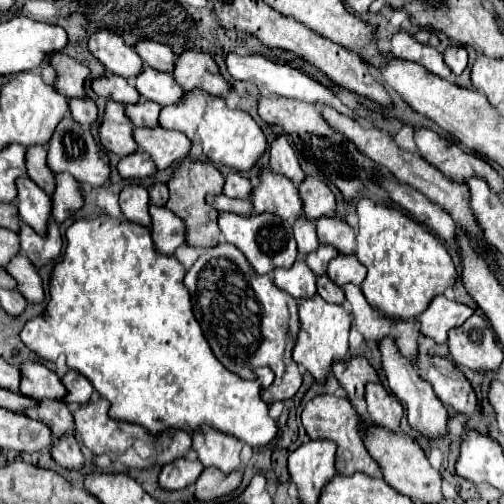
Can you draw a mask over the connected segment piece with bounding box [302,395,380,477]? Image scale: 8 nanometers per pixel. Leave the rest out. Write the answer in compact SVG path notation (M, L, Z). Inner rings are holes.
M318 395L314 397L302 411L302 425L310 439L328 439L338 445L336 449L336 471L338 475L354 475L354 473L366 473L370 477L380 475L380 465L368 455L364 437L362 437L362 419L358 417L352 403L344 397L336 395Z

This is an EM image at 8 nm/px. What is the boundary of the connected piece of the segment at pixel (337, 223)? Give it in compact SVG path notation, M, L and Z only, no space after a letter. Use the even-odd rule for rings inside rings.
M338 217L318 219L318 241L320 245L334 247L340 255L352 255L356 247L356 235L350 225L340 221Z

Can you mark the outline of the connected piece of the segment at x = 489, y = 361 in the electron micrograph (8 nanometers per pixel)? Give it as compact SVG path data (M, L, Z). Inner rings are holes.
M472 315L462 327L450 331L448 347L454 363L472 371L498 371L502 349L484 315Z

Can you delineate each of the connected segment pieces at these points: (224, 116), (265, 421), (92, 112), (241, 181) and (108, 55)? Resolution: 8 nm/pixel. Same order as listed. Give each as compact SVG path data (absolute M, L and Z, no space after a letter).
M206 91L186 93L180 103L162 107L160 125L164 129L182 131L192 143L196 139L204 155L212 163L224 165L236 171L250 171L266 153L266 137L260 125L250 117L250 113L240 111L240 109L230 109L222 97L214 97Z
M98 215L98 219L74 221L66 231L66 239L66 253L52 273L46 317L42 313L30 319L20 331L20 339L32 353L44 363L56 363L64 357L70 369L82 373L110 401L112 419L140 425L152 437L170 431L168 427L200 433L208 425L250 447L264 447L278 435L278 423L268 415L268 405L260 397L260 388L272 384L273 371L269 367L254 369L256 378L248 381L228 371L214 357L192 315L192 301L184 287L184 267L174 257L154 251L148 227Z
M70 99L70 115L80 125L94 125L98 121L98 109L92 99Z
M230 171L226 177L226 185L224 185L224 195L232 197L232 199L248 199L252 193L252 185L248 181L248 177Z
M110 31L94 33L88 41L88 49L108 71L124 79L134 79L144 69L138 53Z

